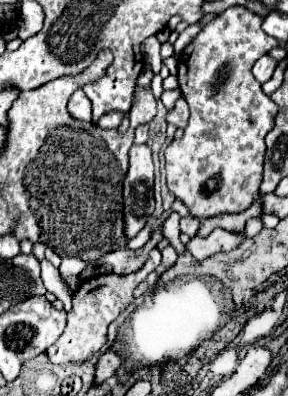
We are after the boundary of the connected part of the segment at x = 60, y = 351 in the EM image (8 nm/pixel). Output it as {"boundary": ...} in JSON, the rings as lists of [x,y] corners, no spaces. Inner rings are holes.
{"boundary":[[[150,250],[146,264],[132,274],[102,274],[90,280],[84,280],[72,296],[72,310],[68,312],[68,324],[62,336],[46,350],[46,356],[52,364],[68,364],[68,362],[84,362],[84,358],[92,356],[106,344],[108,324],[118,318],[118,314],[134,300],[134,288],[160,264],[160,250]]]}

